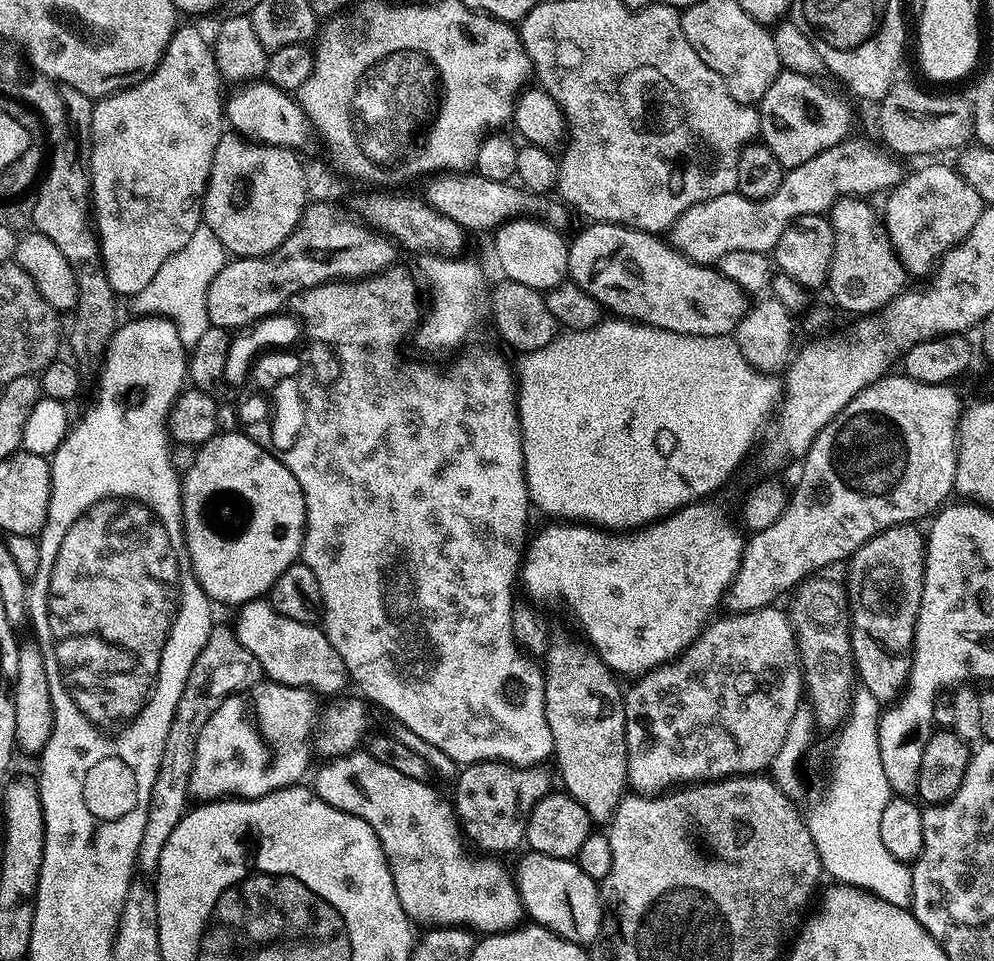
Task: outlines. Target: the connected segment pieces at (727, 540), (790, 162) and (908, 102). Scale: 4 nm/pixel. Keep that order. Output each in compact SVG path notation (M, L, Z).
M693 502L682 508L677 508L671 516L665 516L645 527L635 530L605 530L599 526L589 526L584 522L552 522L549 528L544 528L533 540L529 539L526 544L526 551L522 556L522 588L529 592L536 600L561 600L566 607L572 611L574 619L580 623L584 631L587 643L593 652L599 656L600 661L611 668L613 673L621 677L632 676L640 678L645 673L653 672L656 668L670 664L677 657L683 655L689 646L700 636L700 633L708 627L710 621L721 611L725 603L728 587L732 579L740 569L740 559L744 557L745 537L739 536L708 502Z
M784 70L760 99L759 139L786 170L802 166L802 162L810 162L810 158L822 154L822 150L830 150L830 146L849 139L852 112L847 102L823 88L820 82L811 76Z
M893 83L892 89L878 104L880 113L876 120L880 123L879 139L887 151L900 158L924 156L927 152L955 153L973 139L974 108L967 99L964 101L956 96L927 96L922 89L915 88L912 84L900 83Z

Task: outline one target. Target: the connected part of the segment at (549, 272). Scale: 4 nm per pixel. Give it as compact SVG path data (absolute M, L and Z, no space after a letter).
M509 218L495 229L496 260L500 263L503 279L522 282L522 286L530 286L547 290L565 283L568 274L569 241L563 240L554 229L540 220L520 220Z

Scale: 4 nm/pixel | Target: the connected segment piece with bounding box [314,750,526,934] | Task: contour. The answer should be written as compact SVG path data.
M366 750L348 752L345 756L334 756L325 759L323 763L324 765L316 772L316 784L314 783L314 790L318 794L318 798L322 798L322 802L326 802L346 814L354 814L354 818L362 818L362 822L366 822L370 826L370 830L374 830L374 834L378 834L378 842L382 846L382 850L386 854L386 862L390 866L394 890L398 890L398 902L402 902L402 910L406 910L409 920L415 922L417 925L428 924L424 926L467 926L477 933L491 934L493 932L509 931L523 921L520 919L525 919L524 903L520 901L520 892L516 888L513 873L509 871L509 869L507 872L507 870L496 861L499 859L480 858L484 860L474 860L464 853L466 846L462 841L462 830L458 825L453 805L449 803L449 801L447 804L447 802L431 788L431 783L415 780L414 778L406 778L406 774L401 774L400 771L394 770L390 766L385 766L382 762L378 762L378 758L374 758Z

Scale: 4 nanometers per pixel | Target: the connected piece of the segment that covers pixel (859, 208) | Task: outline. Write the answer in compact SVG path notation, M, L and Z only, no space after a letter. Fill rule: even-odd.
M842 198L830 213L836 249L826 288L832 291L838 307L864 312L860 314L879 313L906 288L906 273L892 249L883 219L868 204L864 198Z

